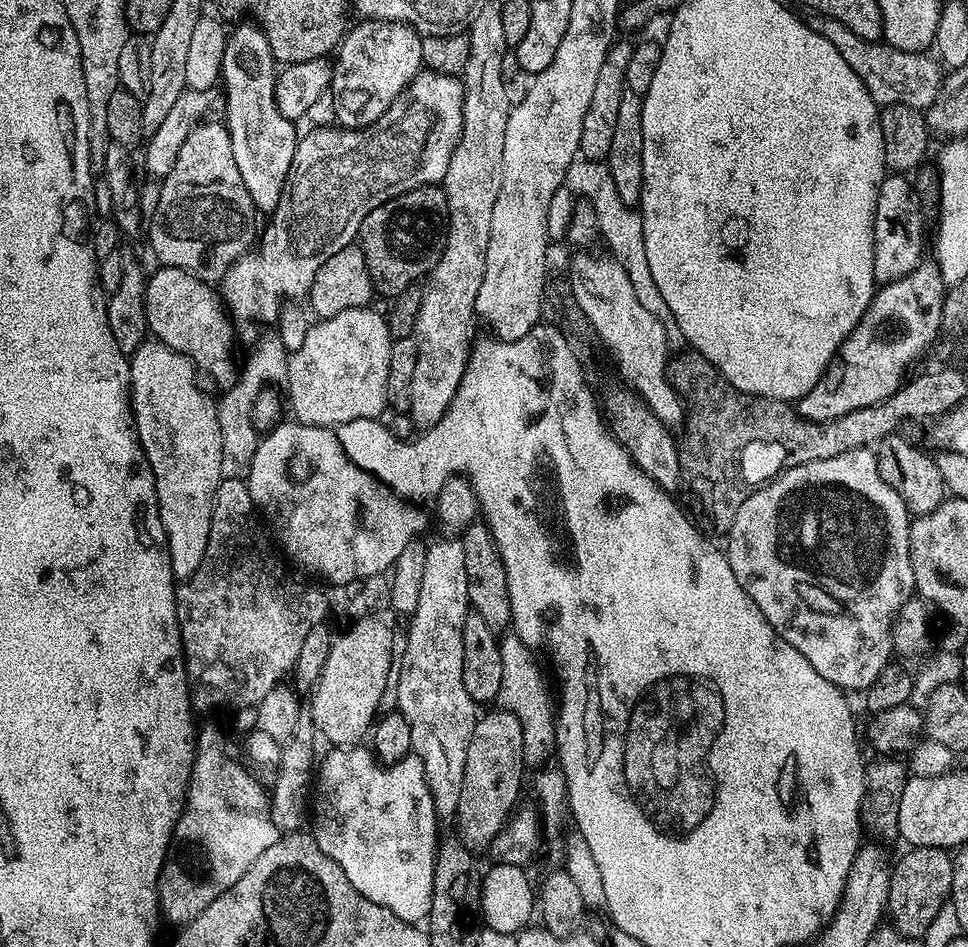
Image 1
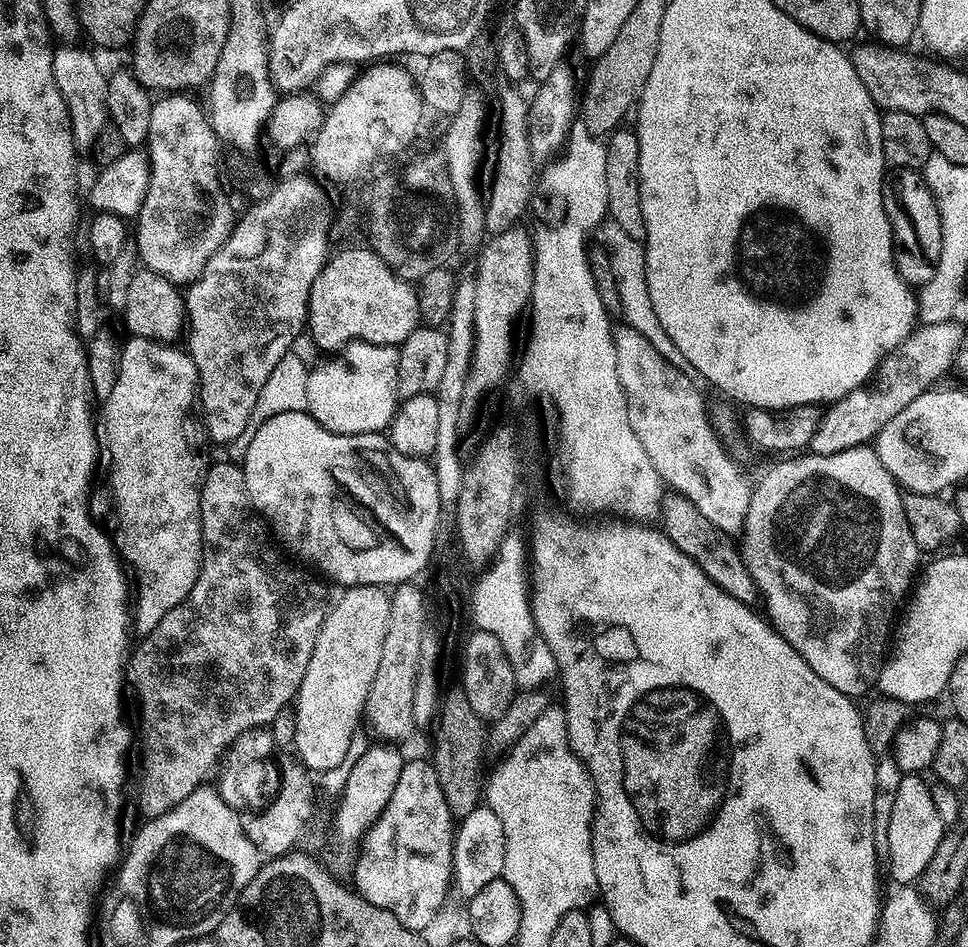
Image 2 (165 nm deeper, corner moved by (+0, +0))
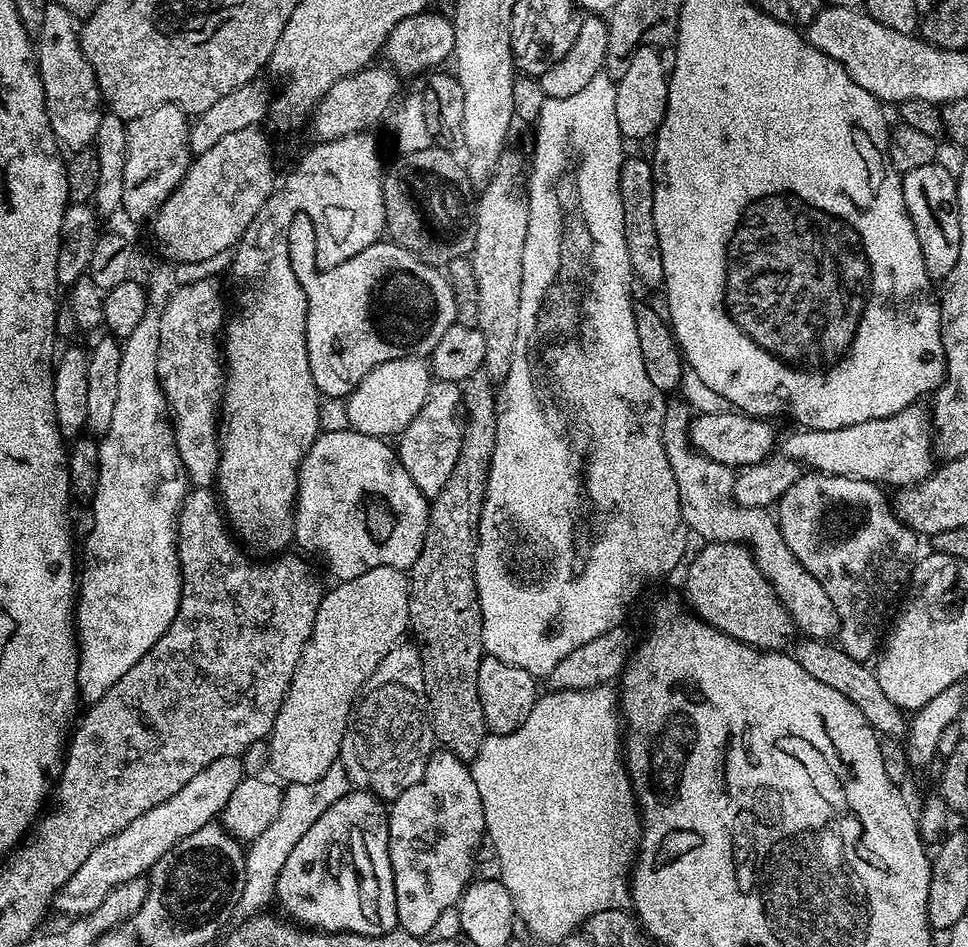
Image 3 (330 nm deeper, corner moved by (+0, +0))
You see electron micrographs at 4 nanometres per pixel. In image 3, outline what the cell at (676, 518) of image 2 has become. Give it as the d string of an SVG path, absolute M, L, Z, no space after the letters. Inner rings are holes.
M807 638L798 640L795 641L797 644L794 655L798 666L802 666L802 670L806 670L806 674L811 674L814 678L818 678L818 682L823 682L833 690L838 690L838 694L850 698L850 702L854 702L854 706L858 706L858 710L862 710L866 722L870 722L872 729L881 737L900 738L905 735L905 709L899 708L897 704L890 702L890 698L886 698L886 693L883 692L875 671L865 661L850 658L850 654L846 654L843 648L832 642Z

